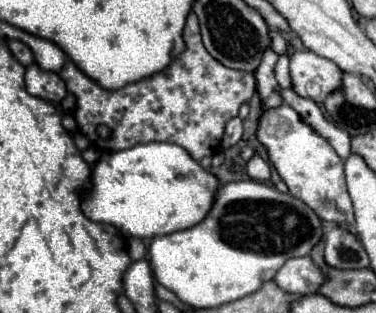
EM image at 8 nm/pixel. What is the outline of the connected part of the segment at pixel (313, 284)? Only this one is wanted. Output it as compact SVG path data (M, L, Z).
M301 256L287 260L273 280L285 292L301 294L301 292L315 292L323 282L323 274L309 256Z

